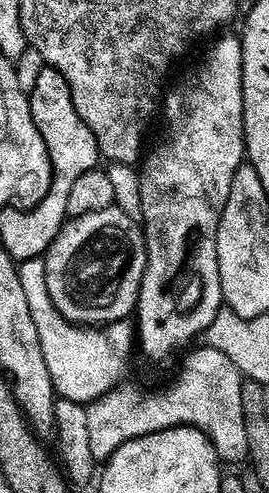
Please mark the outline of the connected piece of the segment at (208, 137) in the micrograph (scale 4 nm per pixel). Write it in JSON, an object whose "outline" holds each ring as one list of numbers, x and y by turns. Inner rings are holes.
{"outline":[[173,97,173,123,175,127,167,127,167,132,173,137,175,143,169,147,160,144,154,148,154,153,144,158,140,168,140,193,142,205,142,226,145,233,144,252,148,259,147,269,142,279,140,302,136,310,137,335,140,350,146,357,155,362,163,362,171,353,183,348,191,341,204,336,211,325,215,323,220,311,225,307,222,295,222,280,219,279,218,253,214,248,201,250,195,257,195,271,203,283,201,300,187,315,173,315,173,301,167,291,173,281,180,275,183,262,189,253,189,241,195,233,214,232,221,221,221,210,225,209,227,199,231,193,231,183,237,172,240,171,247,157,245,145,229,145,221,133,217,133,217,121,213,121,213,113,209,113,209,105,201,101,185,101,181,105,181,97],[197,164,206,169,197,169]]}

